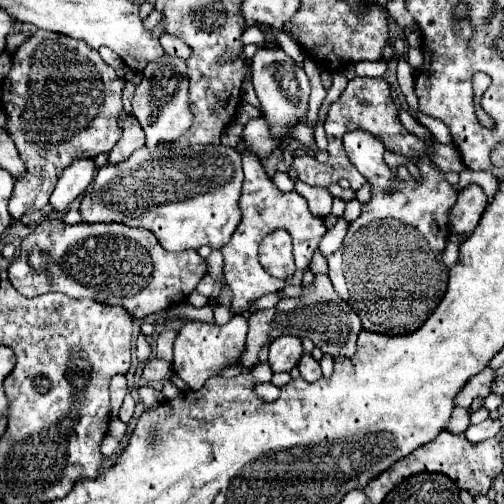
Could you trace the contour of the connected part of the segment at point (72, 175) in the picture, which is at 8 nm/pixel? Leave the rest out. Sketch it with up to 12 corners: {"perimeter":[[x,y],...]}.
{"perimeter":[[92,160],[68,166],[50,196],[52,210],[66,212],[88,188]]}

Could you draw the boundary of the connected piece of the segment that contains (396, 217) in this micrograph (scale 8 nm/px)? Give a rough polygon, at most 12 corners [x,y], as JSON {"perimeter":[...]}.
{"perimeter":[[348,132],[372,200],[328,256],[364,330],[406,334],[446,292],[454,188],[422,182],[384,192],[384,144]]}

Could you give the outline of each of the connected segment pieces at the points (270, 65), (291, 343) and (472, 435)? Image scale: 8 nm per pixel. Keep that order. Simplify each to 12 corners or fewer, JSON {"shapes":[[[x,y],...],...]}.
{"shapes":[[[258,50],[252,84],[280,142],[308,112],[310,80],[282,50]],[[302,340],[270,344],[272,372],[290,372],[302,358]],[[488,418],[470,426],[466,438],[476,444],[494,438],[502,422]]]}

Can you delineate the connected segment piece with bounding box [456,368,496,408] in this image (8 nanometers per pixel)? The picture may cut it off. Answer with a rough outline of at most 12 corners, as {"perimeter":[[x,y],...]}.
{"perimeter":[[492,368],[476,374],[456,396],[456,406],[468,408],[486,398],[496,374]]}

